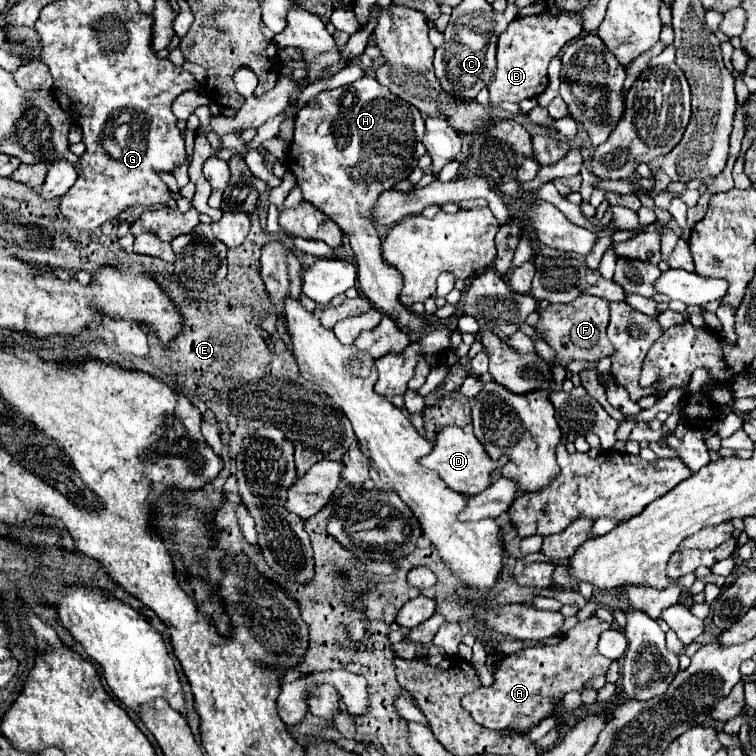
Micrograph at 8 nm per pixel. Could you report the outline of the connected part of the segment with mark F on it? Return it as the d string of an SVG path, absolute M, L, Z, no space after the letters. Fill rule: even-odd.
M582 294L570 304L550 304L546 310L540 312L540 320L534 328L556 350L558 364L566 366L570 360L596 362L612 354L612 344L606 338L608 316L610 316L608 300Z

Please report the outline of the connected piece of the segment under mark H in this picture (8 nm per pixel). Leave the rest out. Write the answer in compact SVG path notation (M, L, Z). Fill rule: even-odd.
M364 76L352 84L324 90L316 98L312 98L294 118L294 140L288 148L290 156L290 170L294 172L298 186L302 188L304 200L310 200L316 208L320 208L324 214L332 216L336 224L346 232L350 238L350 246L356 256L358 266L358 284L362 294L366 294L368 300L372 300L374 306L382 308L388 316L394 316L400 324L400 328L408 332L422 332L428 324L424 318L412 314L406 306L399 301L399 293L403 286L402 274L390 266L382 256L382 240L376 232L374 222L374 208L380 198L380 194L400 180L406 180L410 172L418 166L418 158L426 152L422 144L424 136L424 118L412 104L404 104L398 96L392 96L386 86L382 86L374 76Z

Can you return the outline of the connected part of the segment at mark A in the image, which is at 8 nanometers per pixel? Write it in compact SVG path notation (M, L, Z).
M592 616L568 630L560 644L536 644L534 648L524 648L506 656L494 676L494 684L464 696L464 708L478 724L490 730L528 732L530 726L552 716L556 702L566 692L582 688L582 684L594 676L606 674L612 660L598 654L596 642L598 636L608 628L610 624L606 620Z

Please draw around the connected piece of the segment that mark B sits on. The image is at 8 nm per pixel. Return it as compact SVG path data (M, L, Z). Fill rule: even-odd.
M542 12L538 16L518 16L498 38L496 53L496 78L490 86L492 102L520 102L524 98L536 98L548 86L548 62L562 50L562 46L582 32L580 14L554 16Z

